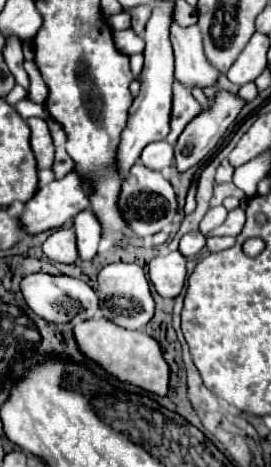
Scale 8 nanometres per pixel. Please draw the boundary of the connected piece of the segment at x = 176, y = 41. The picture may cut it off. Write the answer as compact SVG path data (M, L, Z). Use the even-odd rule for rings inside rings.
M170 23L170 41L174 47L174 57L176 57L176 79L192 91L194 87L206 89L214 87L218 77L222 75L208 63L204 55L204 45L202 45L202 35L198 25L192 27L180 27L178 23Z

